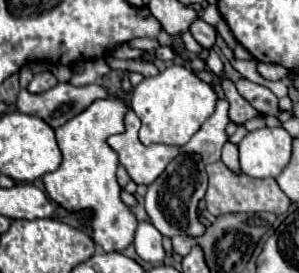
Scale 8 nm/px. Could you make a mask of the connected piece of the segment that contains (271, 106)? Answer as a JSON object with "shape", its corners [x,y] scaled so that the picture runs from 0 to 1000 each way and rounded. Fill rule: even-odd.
{"shape":[[[803,289],[789,297],[789,319],[796,319],[796,341],[876,421],[916,421],[930,407],[930,363],[923,348],[876,319],[876,311],[856,311],[829,289]]]}

